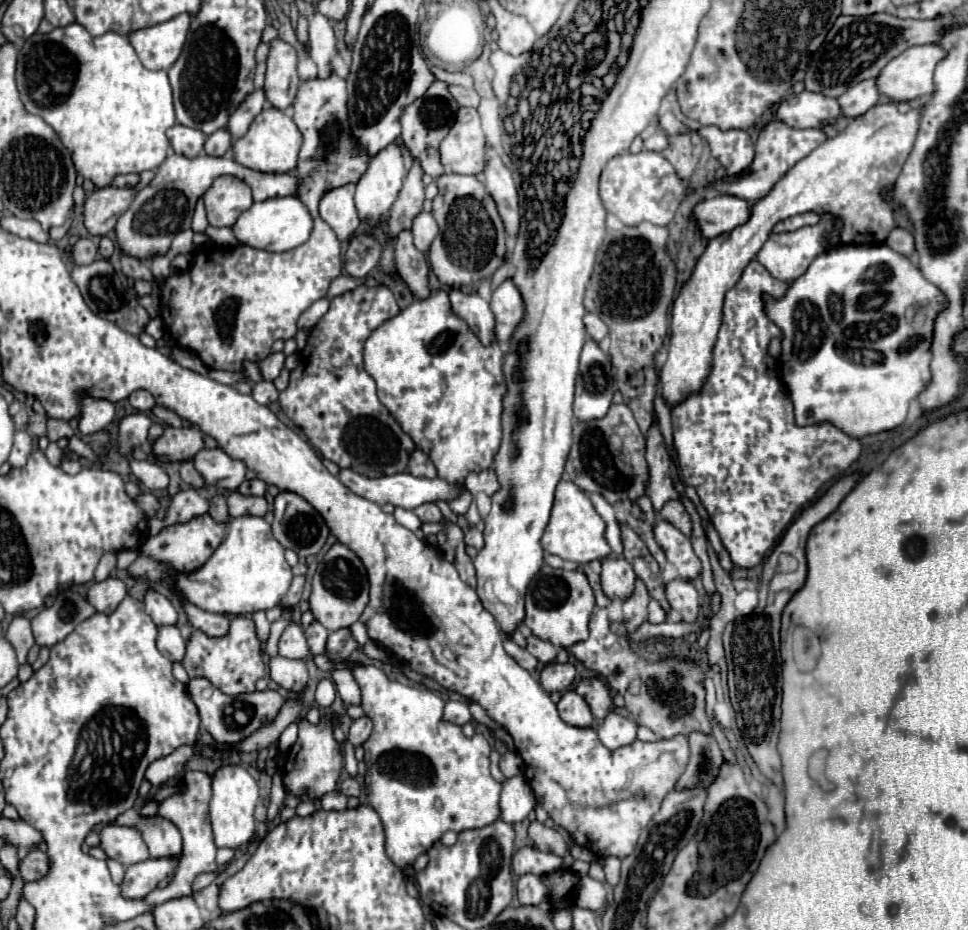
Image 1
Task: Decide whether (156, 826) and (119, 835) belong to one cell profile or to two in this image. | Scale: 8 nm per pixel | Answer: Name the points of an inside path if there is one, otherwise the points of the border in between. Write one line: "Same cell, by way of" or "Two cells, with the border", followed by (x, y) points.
Two cells, with the border (113, 823), (138, 830), (149, 849), (150, 857)

